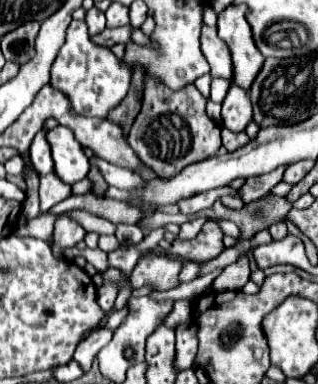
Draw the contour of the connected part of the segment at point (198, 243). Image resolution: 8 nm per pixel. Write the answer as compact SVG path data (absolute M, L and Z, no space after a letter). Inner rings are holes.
M207 221L195 239L173 241L167 253L201 263L211 257L217 257L221 251L223 251L223 233L213 221Z

